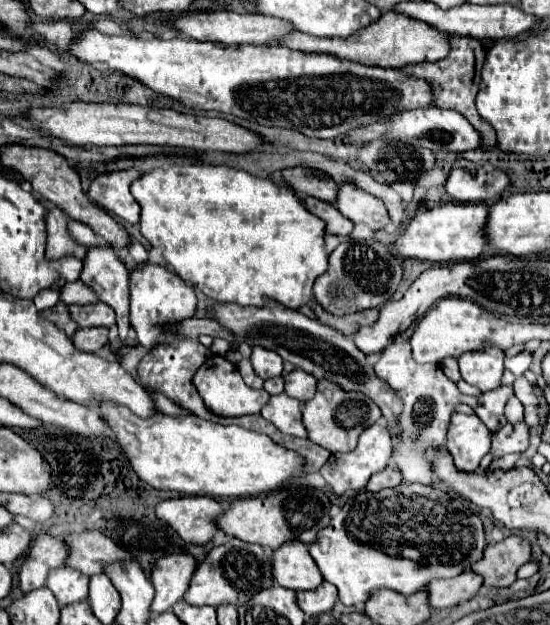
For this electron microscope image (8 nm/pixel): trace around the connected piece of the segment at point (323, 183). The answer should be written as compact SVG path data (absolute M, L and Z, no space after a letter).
M305 167L285 169L283 179L299 197L309 195L327 203L335 203L337 199L337 183L333 179L325 179L323 175L311 175L311 171Z

